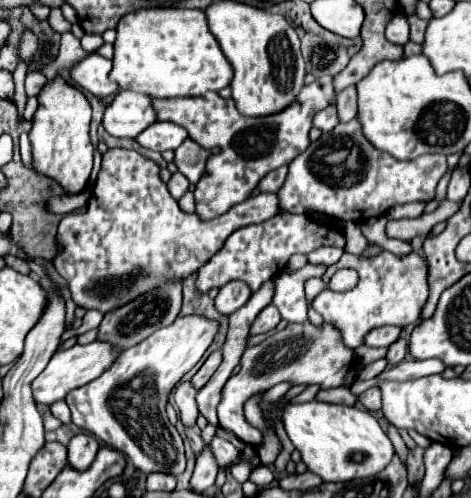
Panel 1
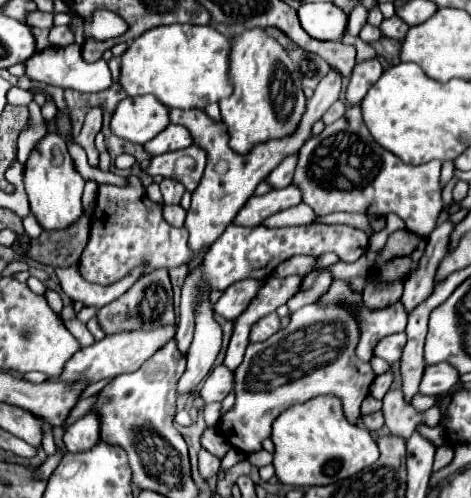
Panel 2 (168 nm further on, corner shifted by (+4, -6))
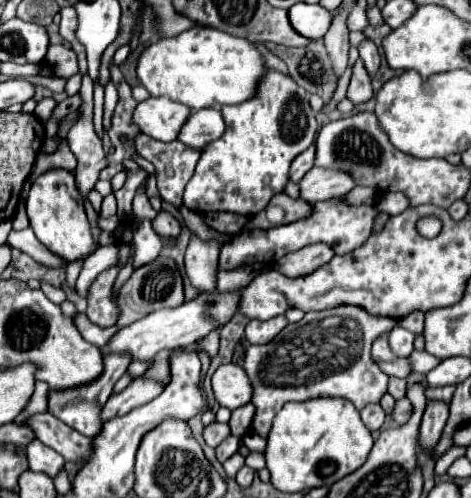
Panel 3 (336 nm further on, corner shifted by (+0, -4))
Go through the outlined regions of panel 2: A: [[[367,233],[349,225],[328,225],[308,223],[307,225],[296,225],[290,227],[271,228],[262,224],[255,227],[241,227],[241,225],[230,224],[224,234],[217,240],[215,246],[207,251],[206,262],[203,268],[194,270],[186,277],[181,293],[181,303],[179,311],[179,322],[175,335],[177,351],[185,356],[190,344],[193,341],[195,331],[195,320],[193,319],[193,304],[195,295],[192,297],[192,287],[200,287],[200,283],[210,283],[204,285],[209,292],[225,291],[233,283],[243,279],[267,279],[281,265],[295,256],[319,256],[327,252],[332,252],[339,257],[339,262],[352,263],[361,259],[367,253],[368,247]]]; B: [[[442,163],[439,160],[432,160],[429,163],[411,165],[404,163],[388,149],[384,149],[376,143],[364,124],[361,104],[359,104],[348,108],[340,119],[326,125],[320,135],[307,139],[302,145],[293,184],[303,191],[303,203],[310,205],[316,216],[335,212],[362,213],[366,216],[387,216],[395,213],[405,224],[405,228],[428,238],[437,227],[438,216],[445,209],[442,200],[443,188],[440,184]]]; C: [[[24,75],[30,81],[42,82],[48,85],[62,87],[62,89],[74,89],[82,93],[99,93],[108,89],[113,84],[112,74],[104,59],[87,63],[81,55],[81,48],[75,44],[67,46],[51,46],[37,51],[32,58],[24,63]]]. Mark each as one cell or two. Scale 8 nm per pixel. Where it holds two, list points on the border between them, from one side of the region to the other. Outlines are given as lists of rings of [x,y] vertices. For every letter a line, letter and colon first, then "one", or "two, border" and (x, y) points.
A: one
B: one
C: one

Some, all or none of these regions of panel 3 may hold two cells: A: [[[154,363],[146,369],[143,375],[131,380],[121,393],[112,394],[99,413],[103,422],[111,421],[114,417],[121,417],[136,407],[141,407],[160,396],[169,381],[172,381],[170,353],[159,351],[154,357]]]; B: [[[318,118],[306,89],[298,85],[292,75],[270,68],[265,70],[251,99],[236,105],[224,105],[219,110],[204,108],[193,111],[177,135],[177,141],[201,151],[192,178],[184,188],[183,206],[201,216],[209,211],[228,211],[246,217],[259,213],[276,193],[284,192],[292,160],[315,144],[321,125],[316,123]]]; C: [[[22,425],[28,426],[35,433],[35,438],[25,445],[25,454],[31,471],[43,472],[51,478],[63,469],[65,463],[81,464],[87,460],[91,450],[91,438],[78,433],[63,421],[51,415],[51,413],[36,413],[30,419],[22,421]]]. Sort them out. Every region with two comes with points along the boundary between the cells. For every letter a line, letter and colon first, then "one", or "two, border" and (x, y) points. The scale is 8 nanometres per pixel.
A: two, border (139, 377), (151, 377), (154, 380), (158, 380), (165, 387)
B: two, border (219, 109), (222, 114), (223, 123), (226, 126), (223, 133), (200, 150)
C: two, border (34, 438), (53, 448), (66, 462)

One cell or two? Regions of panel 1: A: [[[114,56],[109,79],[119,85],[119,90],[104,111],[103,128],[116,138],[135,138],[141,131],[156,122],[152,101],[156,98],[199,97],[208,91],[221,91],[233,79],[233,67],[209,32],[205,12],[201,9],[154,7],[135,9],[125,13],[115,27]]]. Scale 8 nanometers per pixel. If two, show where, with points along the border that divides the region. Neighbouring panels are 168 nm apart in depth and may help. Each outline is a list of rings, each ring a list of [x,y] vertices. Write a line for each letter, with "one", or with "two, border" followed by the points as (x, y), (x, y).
A: two, border (119, 90), (126, 89), (141, 92), (152, 100)

